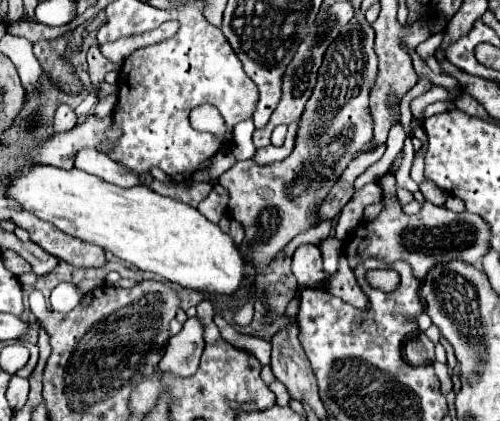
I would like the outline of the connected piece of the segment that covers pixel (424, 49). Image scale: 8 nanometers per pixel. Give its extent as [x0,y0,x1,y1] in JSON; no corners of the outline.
[416,32,445,61]

